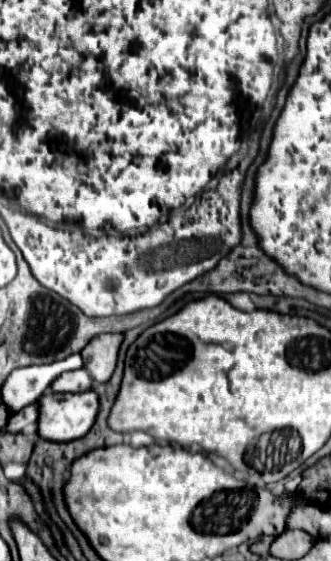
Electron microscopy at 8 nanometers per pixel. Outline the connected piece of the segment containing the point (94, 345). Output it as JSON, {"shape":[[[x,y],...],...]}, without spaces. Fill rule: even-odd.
{"shape":[[[98,334],[84,346],[84,368],[94,382],[108,382],[108,378],[112,378],[122,340],[124,334]]]}

